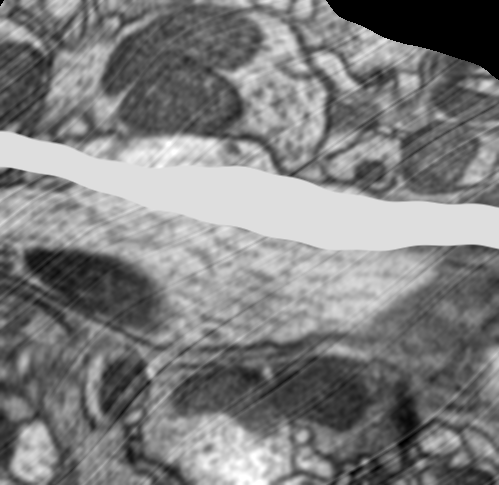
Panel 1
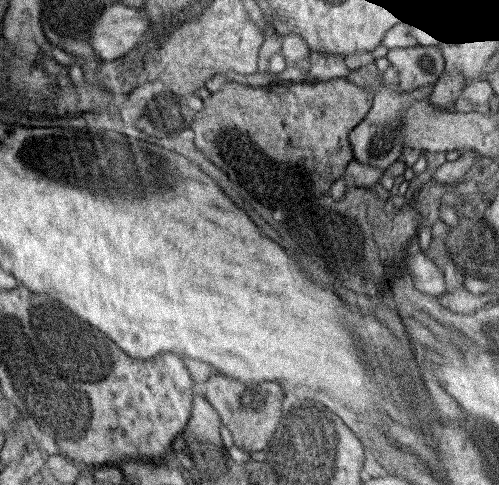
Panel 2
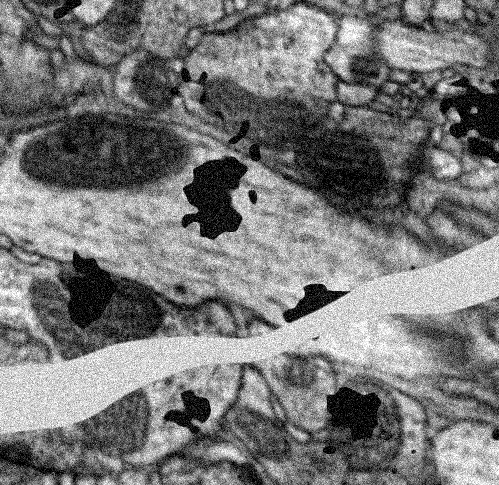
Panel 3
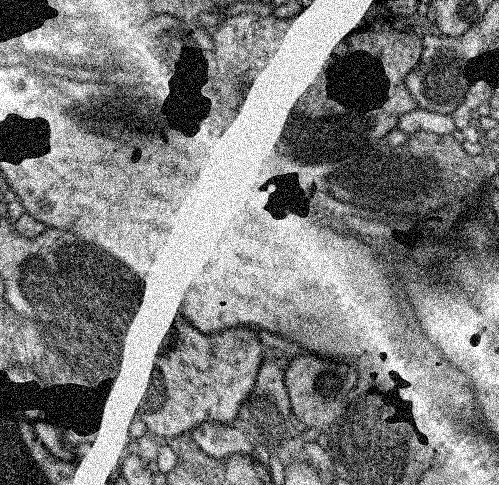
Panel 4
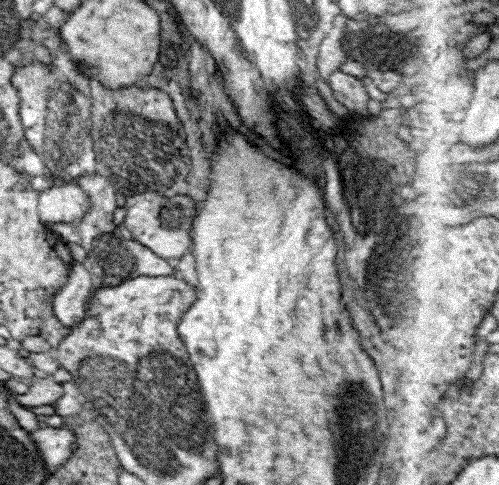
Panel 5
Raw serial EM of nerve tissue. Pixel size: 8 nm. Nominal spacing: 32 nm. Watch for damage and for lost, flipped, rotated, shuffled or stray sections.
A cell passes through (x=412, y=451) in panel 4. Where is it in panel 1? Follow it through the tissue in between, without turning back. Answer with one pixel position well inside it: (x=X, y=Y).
(x=451, y=154)

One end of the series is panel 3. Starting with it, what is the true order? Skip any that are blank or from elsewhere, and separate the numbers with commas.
3, 2, 1, 5, 4

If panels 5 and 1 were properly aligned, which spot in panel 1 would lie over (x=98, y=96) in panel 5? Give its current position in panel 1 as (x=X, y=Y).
(x=494, y=135)

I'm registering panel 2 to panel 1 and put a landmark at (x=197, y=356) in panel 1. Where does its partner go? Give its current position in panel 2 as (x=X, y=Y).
(x=217, y=178)

